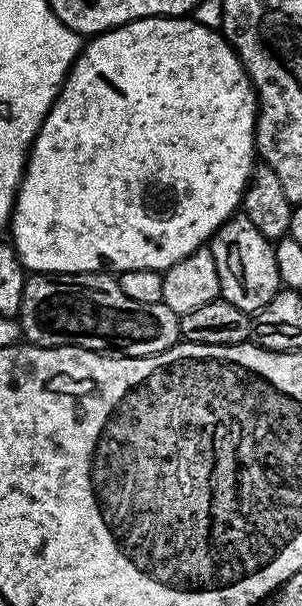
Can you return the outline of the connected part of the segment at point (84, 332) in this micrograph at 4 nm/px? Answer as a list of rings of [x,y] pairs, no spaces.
[[[34,273],[24,285],[20,331],[35,347],[79,347],[135,359],[159,355],[179,342],[180,316],[168,305],[140,305],[120,293],[117,278],[106,273],[47,275]]]

